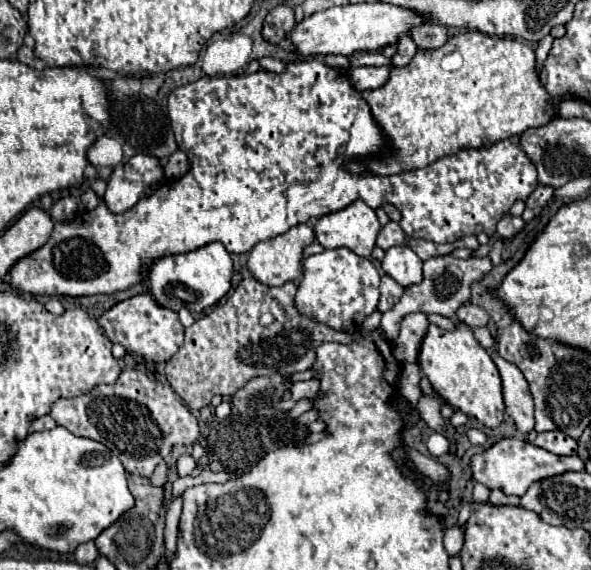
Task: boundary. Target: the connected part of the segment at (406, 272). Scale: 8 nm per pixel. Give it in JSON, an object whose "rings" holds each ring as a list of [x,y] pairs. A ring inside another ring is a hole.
{"rings":[[[399,245],[399,247],[387,249],[381,267],[401,287],[417,285],[423,279],[423,271],[421,271],[423,261],[407,245]]]}

